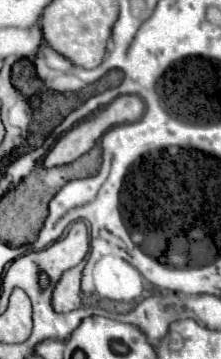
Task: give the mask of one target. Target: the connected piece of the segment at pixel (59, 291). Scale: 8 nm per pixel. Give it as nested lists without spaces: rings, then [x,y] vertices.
[[[85,261],[75,269],[69,269],[53,291],[53,307],[59,313],[67,313],[81,307],[81,275],[85,269]]]

